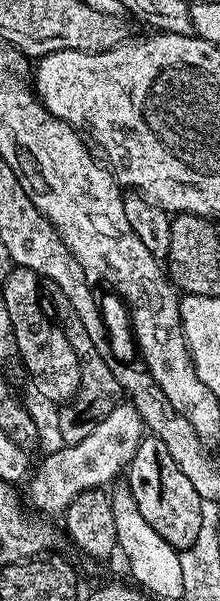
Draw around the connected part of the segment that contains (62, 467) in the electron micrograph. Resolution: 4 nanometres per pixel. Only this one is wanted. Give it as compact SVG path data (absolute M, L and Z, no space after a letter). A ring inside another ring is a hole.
M121 403L106 417L96 423L90 435L74 445L62 445L60 449L48 454L38 475L32 483L32 493L35 503L46 511L67 510L73 498L86 488L106 485L112 469L112 463L119 461L125 454L131 457L143 441L144 426L137 411L129 403Z

